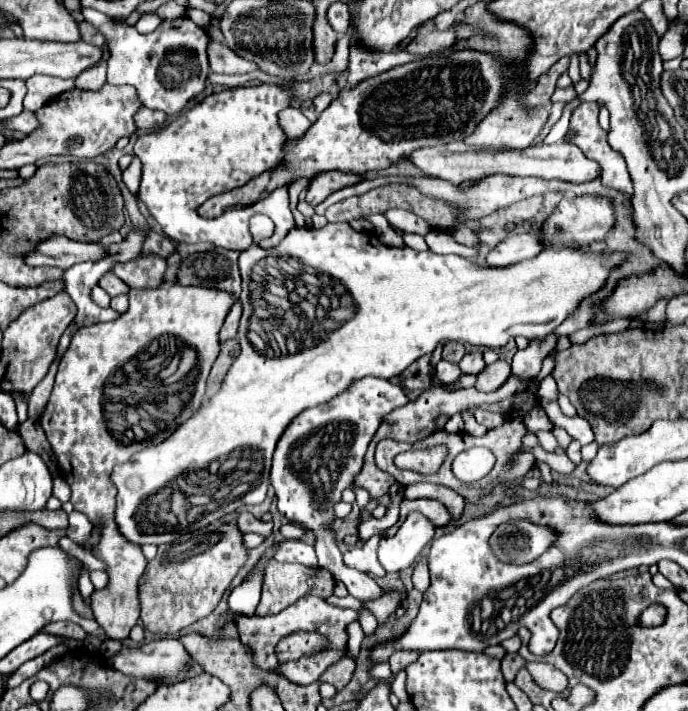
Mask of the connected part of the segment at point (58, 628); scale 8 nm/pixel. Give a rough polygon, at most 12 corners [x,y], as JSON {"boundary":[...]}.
{"boundary":[[53,622],[43,634],[85,640],[87,632],[75,622]]}

